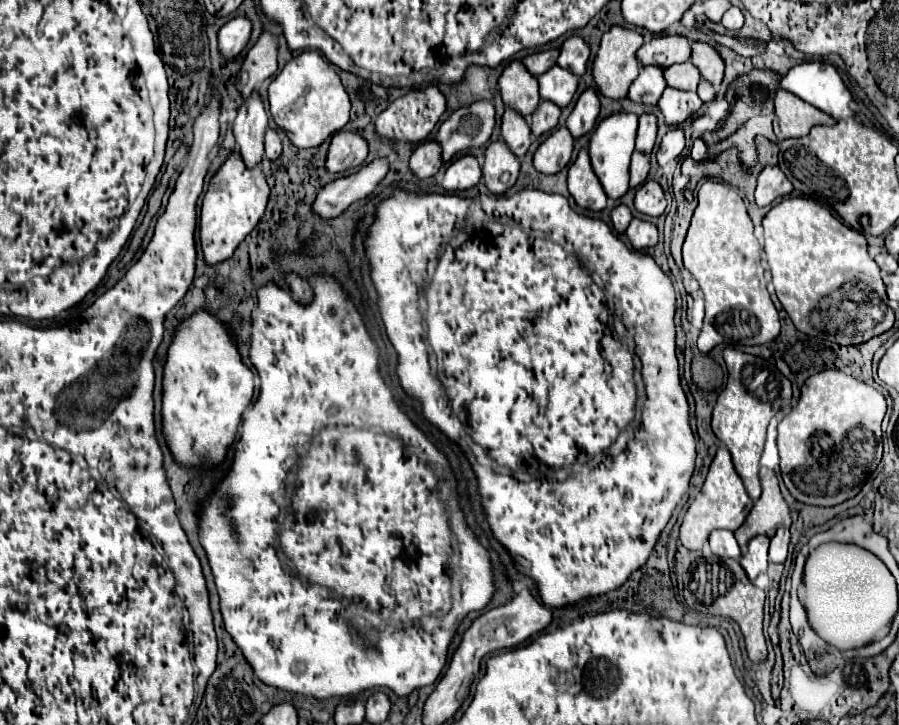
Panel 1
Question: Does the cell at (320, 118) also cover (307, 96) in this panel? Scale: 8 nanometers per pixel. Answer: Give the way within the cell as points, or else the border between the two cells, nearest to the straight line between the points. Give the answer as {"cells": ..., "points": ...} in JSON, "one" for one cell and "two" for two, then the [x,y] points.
{"cells":"one","points":[[314,108]]}

